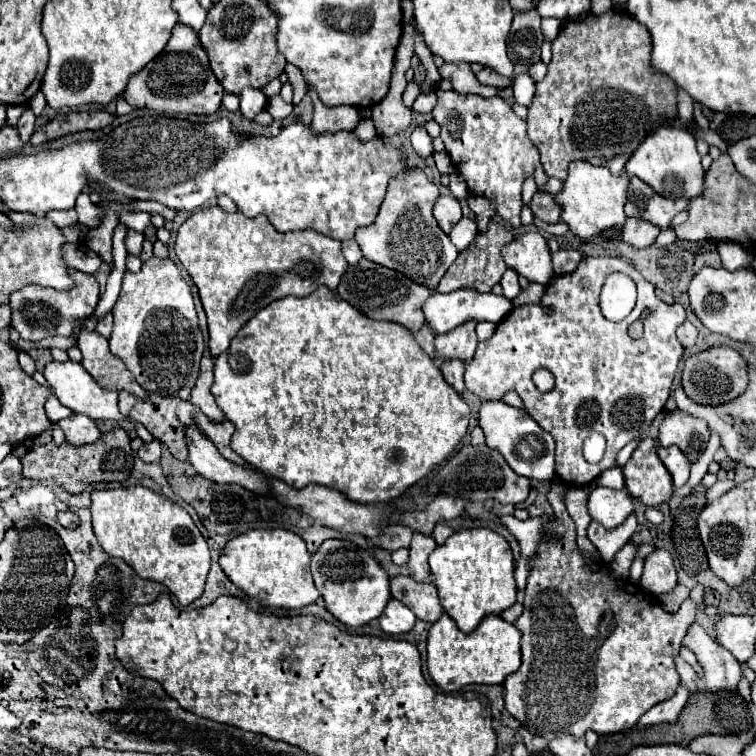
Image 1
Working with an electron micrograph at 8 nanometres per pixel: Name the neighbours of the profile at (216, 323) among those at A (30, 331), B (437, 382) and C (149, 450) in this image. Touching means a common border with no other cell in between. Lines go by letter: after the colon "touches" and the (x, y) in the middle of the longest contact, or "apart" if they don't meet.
A: apart
B: touches (270, 303)
C: apart

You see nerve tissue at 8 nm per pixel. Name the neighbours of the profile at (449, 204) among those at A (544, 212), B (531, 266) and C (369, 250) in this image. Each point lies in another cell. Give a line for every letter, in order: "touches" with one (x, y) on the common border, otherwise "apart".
A: apart
B: apart
C: touches (435, 219)

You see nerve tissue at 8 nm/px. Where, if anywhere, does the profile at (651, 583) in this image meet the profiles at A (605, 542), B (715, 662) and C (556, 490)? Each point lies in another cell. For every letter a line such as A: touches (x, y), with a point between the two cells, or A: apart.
A: apart
B: apart
C: touches (646, 591)

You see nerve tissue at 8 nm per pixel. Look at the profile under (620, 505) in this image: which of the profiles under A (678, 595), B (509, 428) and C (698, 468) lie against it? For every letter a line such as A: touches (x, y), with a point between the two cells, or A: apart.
A: apart
B: apart
C: apart

